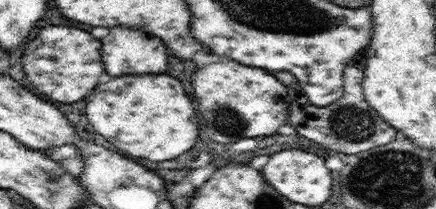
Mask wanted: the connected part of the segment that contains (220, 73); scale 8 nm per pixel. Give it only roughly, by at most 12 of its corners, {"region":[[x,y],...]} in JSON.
{"region":[[236,61],[194,73],[204,125],[218,143],[272,135],[288,88]]}

